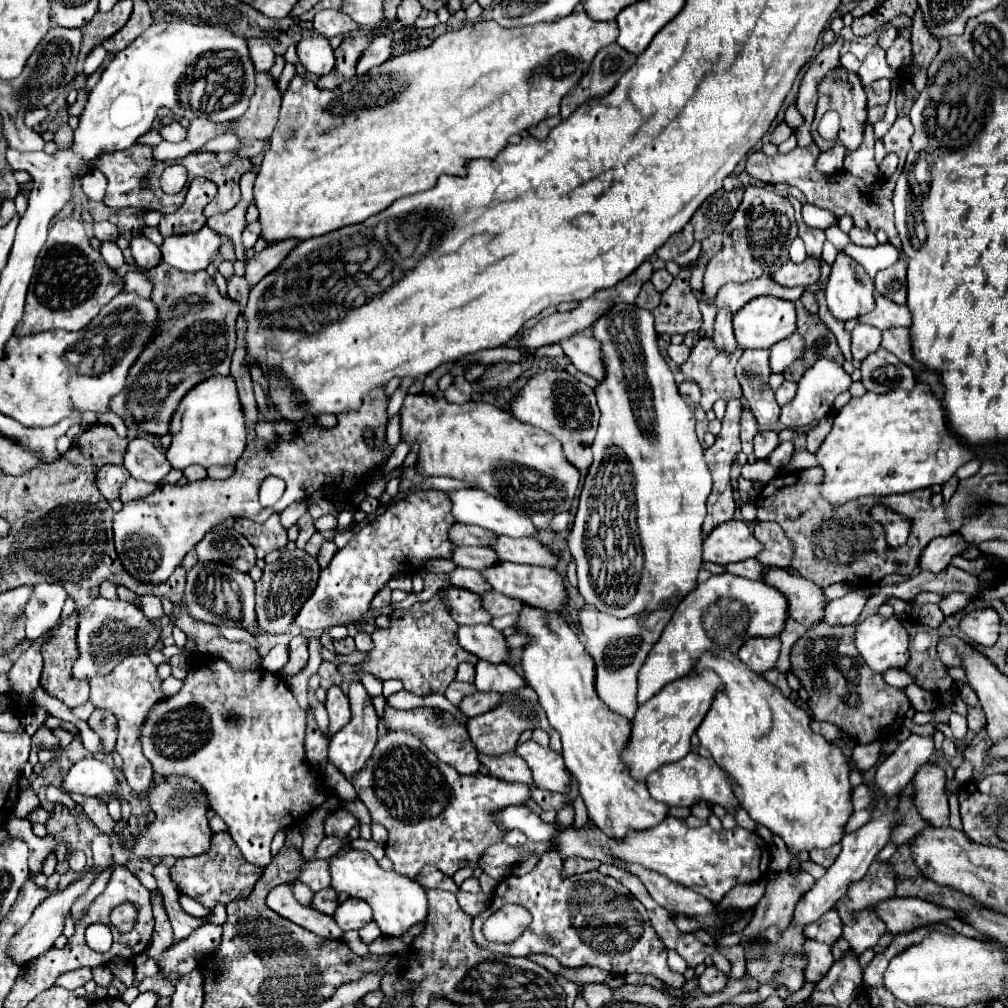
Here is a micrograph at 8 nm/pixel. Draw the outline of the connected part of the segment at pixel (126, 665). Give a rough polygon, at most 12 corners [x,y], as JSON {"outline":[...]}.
{"outline":[[147,655],[91,679],[89,701],[119,721],[117,753],[137,795],[153,783],[137,741],[161,679]]}

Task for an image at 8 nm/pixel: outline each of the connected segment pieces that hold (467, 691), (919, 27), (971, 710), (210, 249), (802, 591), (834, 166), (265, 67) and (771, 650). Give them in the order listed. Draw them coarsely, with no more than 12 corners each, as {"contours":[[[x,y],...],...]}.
{"contours":[[[453,681],[445,697],[453,705],[477,691],[473,683]],[[921,7],[913,15],[911,45],[913,63],[927,67],[937,55],[941,39],[929,35],[921,19]],[[967,705],[969,731],[975,735],[985,727],[981,707]],[[195,233],[163,237],[163,261],[199,271],[213,261],[219,235]],[[765,565],[763,583],[781,591],[789,617],[821,621],[823,591],[805,577]],[[845,145],[821,151],[817,169],[837,173],[843,169]],[[247,39],[257,71],[269,71],[275,53],[265,39]],[[749,639],[737,657],[755,673],[773,669],[781,639]]]}

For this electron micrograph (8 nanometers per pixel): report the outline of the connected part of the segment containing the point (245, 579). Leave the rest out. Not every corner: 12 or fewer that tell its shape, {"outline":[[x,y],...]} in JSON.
{"outline":[[223,563],[187,573],[193,619],[259,637],[255,583]]}

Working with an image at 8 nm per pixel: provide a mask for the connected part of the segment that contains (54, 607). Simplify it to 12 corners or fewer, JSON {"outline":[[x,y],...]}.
{"outline":[[55,583],[35,587],[27,603],[27,637],[57,623],[67,593]]}

